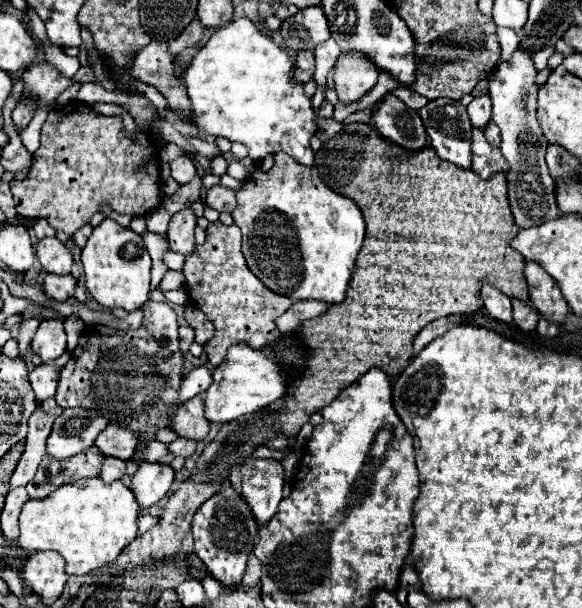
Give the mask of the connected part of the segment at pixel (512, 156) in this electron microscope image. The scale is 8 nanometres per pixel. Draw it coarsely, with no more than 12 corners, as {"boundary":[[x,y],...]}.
{"boundary":[[531,51],[491,73],[491,121],[523,229],[559,217]]}

